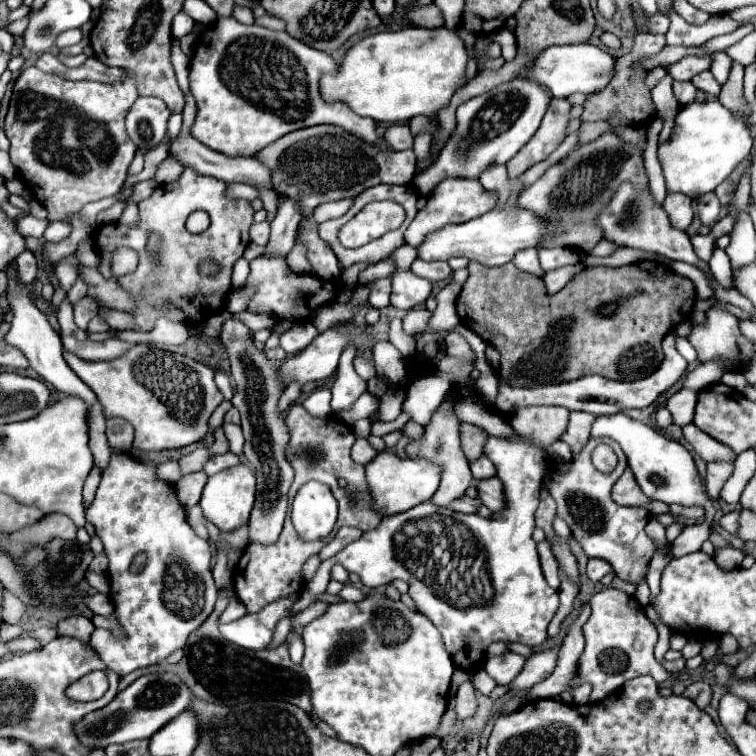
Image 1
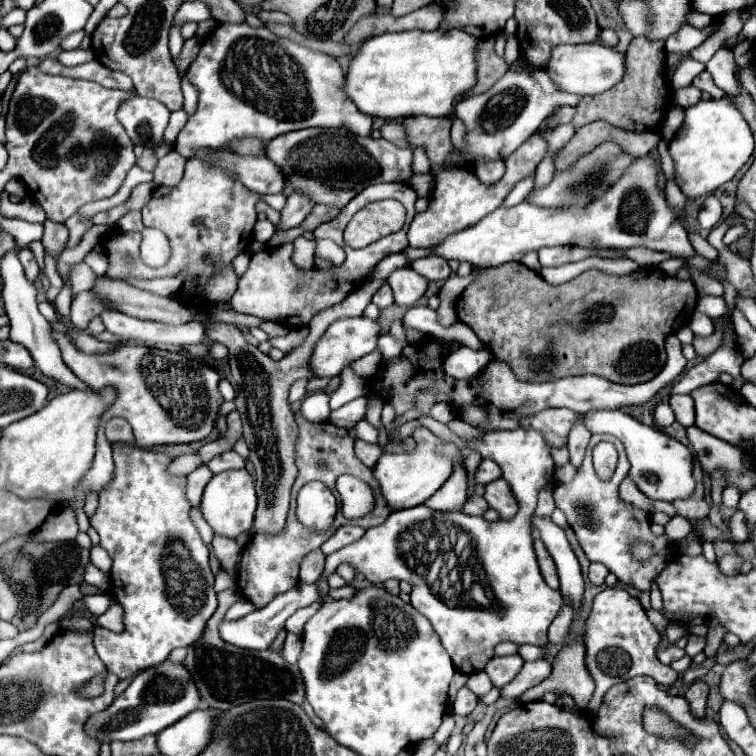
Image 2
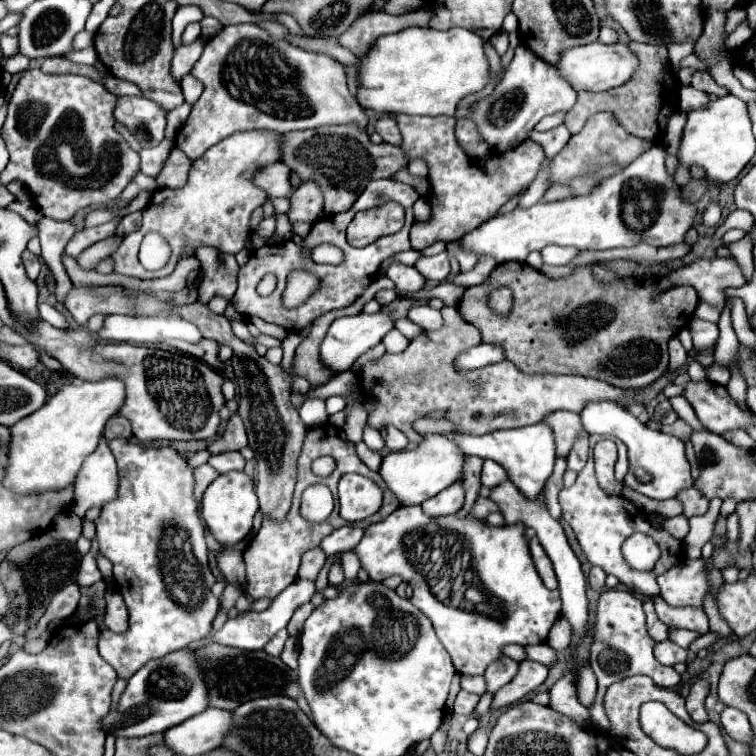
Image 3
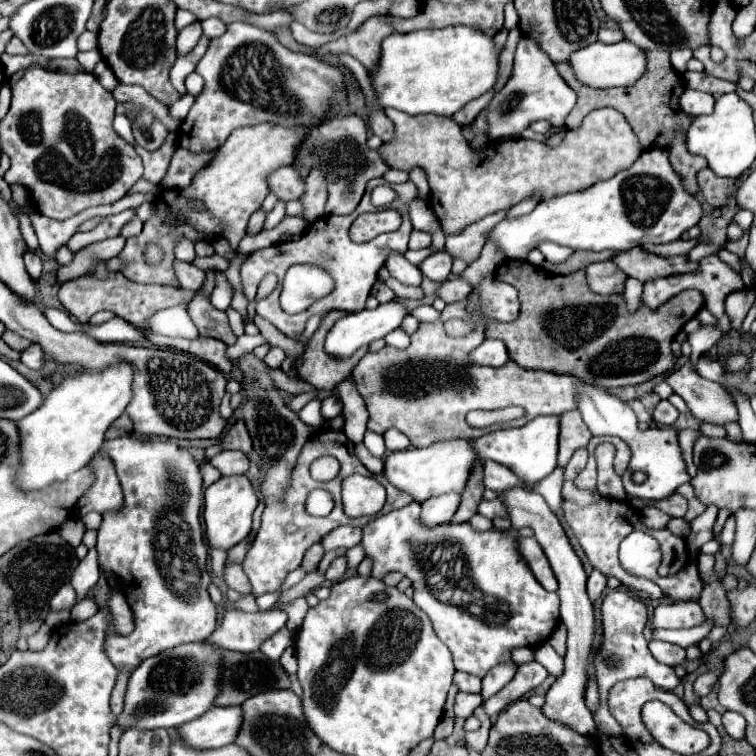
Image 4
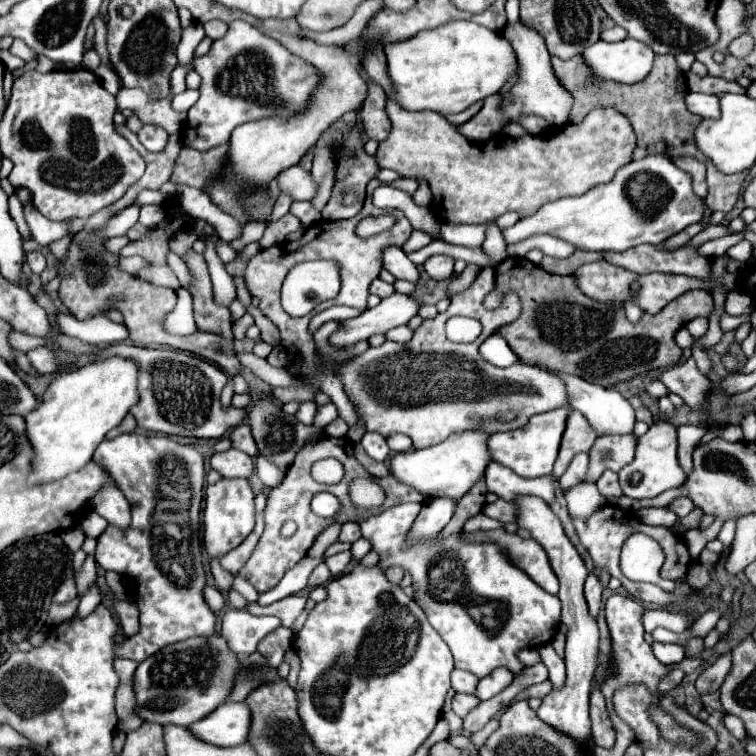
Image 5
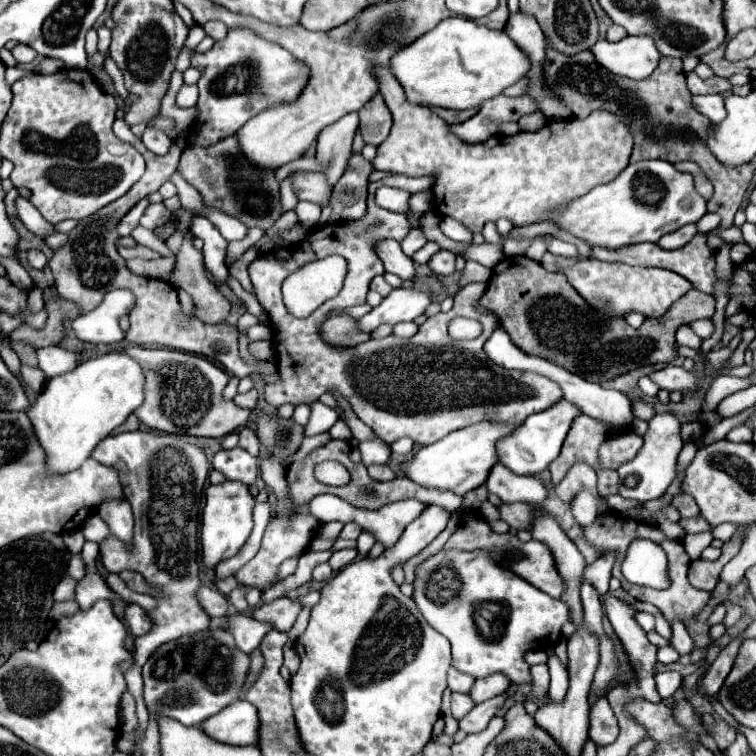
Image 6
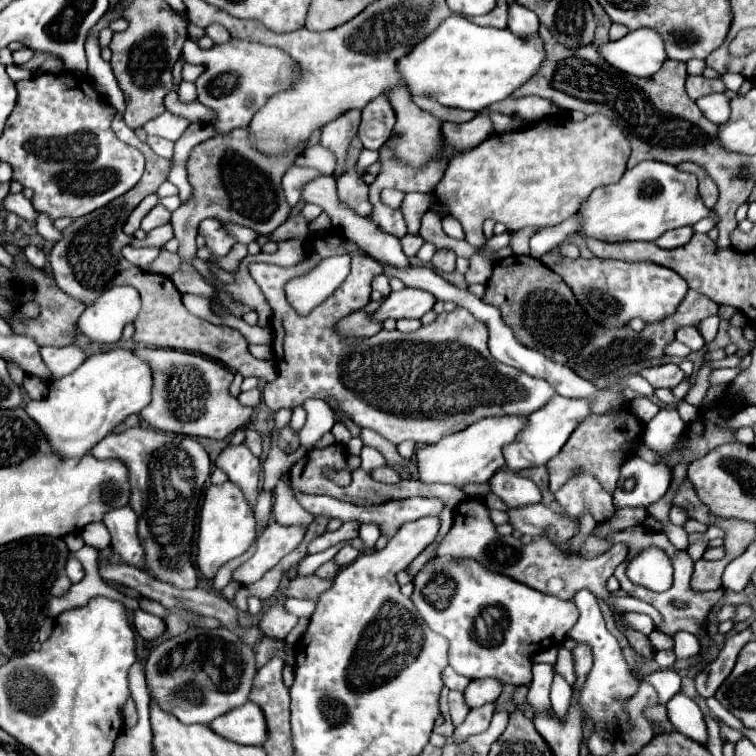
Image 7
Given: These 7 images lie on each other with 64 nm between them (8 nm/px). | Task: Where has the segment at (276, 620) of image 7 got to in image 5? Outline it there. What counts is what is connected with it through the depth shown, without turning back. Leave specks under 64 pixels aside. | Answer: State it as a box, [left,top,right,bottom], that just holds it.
[246,594,306,628]

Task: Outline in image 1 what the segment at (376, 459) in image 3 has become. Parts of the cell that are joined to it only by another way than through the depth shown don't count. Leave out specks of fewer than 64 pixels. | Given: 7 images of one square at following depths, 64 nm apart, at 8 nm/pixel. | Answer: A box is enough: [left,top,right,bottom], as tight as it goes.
[352,438,376,464]

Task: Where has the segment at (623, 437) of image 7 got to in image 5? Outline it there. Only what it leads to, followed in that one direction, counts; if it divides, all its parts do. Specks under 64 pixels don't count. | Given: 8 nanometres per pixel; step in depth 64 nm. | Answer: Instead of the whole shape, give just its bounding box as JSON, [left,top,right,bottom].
[554,410,622,498]

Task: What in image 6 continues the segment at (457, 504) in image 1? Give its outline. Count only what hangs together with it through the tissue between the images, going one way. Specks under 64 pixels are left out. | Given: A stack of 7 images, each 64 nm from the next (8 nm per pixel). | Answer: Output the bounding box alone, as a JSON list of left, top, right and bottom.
[498,502,534,530]

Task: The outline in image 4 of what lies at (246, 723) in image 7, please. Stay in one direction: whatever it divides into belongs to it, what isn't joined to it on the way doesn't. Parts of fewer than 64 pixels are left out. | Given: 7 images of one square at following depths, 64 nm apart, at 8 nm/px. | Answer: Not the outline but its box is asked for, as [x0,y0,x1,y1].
[174,706,240,750]

